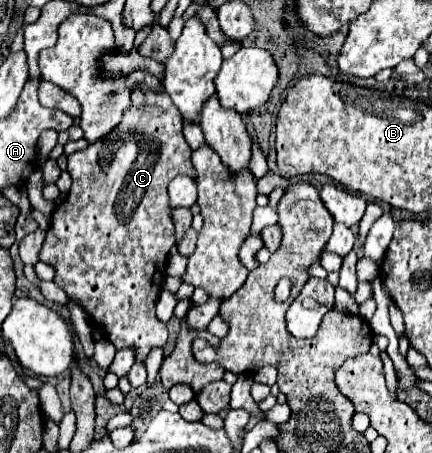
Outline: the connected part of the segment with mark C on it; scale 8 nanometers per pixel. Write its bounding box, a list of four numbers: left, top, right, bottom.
[40,88,196,362]

